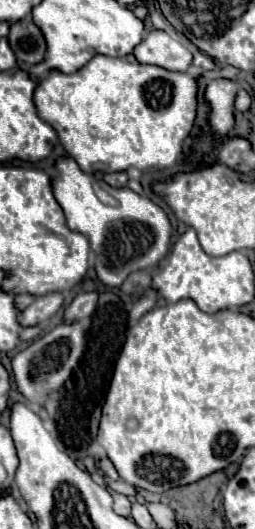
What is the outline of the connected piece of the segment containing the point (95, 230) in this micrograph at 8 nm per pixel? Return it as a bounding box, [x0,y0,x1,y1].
[53,158,171,286]

